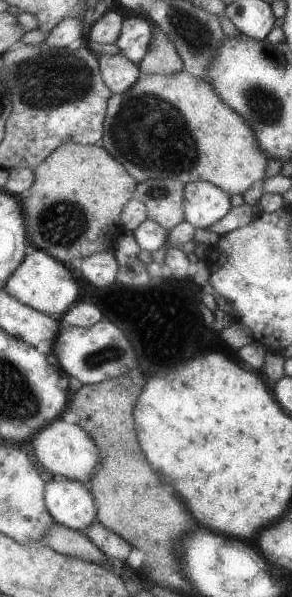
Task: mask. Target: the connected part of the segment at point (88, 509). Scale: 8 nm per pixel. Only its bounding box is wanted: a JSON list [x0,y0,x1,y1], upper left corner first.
[46,476,98,532]

